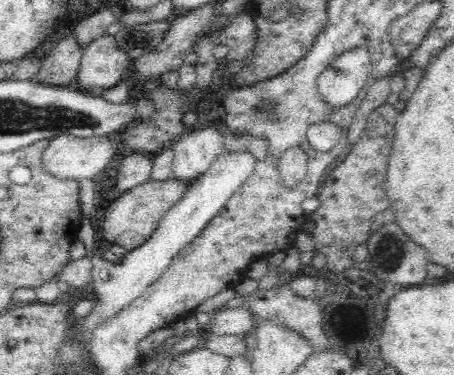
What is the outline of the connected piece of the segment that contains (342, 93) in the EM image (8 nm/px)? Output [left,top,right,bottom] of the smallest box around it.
[317,48,373,110]

